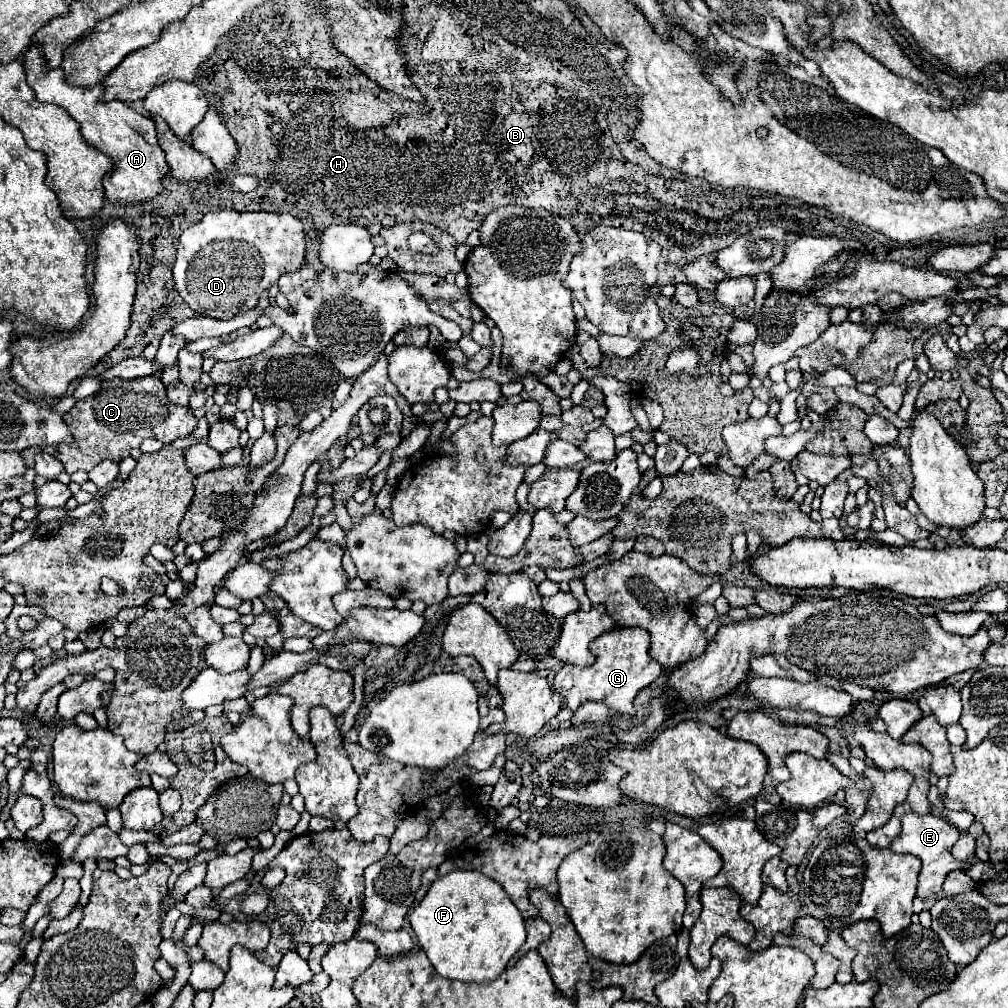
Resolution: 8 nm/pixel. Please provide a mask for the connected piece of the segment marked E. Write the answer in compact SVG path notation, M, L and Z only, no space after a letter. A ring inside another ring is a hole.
M910 812L902 818L902 832L892 842L890 850L902 852L902 854L914 854L922 860L922 870L920 870L920 880L918 880L918 896L920 898L932 898L932 896L940 894L942 882L948 876L948 872L962 868L962 862L956 862L956 858L950 852L958 838L960 838L958 828L940 816L934 816L934 814L920 816L916 812Z

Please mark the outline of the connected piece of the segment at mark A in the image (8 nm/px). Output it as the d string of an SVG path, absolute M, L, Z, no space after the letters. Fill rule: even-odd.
M34 44L24 52L24 66L26 66L26 80L28 86L34 90L38 102L50 102L56 106L62 106L78 124L82 130L84 140L88 140L90 146L98 148L106 156L112 158L112 168L108 176L102 178L106 198L110 202L144 202L152 200L160 190L160 178L168 172L168 164L164 160L164 152L158 146L154 120L138 114L132 110L126 102L102 102L104 86L92 86L92 88L80 88L70 86L64 78L62 68L48 68L48 62L40 50L40 44Z

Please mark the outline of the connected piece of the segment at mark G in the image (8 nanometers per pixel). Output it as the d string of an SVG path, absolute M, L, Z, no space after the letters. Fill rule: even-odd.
M614 628L612 632L604 632L604 636L598 636L596 640L590 642L590 650L596 654L596 662L592 666L574 666L574 664L566 664L554 678L554 688L566 698L568 708L570 710L578 710L584 702L588 700L596 700L596 702L604 702L606 706L610 706L614 712L620 714L628 714L634 716L634 698L636 694L646 688L648 684L652 684L660 674L662 674L662 666L652 660L650 656L650 636L648 632L644 632L642 628Z

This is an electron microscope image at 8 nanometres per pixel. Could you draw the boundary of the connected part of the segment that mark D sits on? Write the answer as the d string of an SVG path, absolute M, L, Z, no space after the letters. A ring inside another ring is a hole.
M222 210L222 212L208 212L202 216L200 222L186 228L176 246L176 262L174 262L174 284L184 298L184 302L212 318L230 320L242 310L254 308L258 302L256 298L268 290L278 278L286 272L296 272L302 268L306 256L306 244L302 238L300 222L294 216L270 216L260 212L236 212L236 210Z

